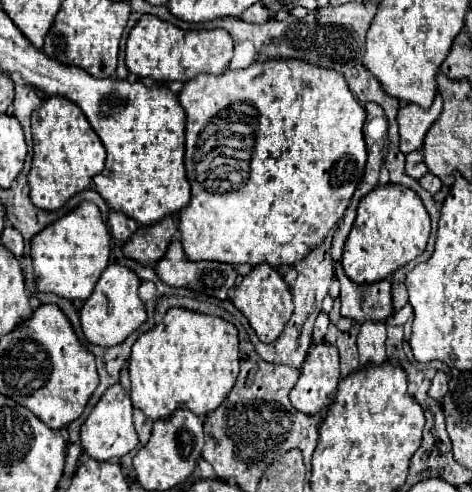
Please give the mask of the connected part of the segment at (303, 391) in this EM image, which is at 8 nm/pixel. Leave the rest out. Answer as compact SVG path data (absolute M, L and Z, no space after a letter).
M316 344L300 368L300 380L290 390L290 402L302 414L322 414L334 402L338 382L338 350L332 344Z

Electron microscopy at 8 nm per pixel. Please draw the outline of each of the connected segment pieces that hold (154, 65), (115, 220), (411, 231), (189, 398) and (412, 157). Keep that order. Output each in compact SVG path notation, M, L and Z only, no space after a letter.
M142 16L138 20L138 24L130 30L128 40L126 40L126 68L140 76L140 78L154 78L158 82L186 82L194 76L198 76L200 72L208 72L208 74L222 74L230 60L232 60L232 40L228 32L222 32L222 28L218 30L180 30L170 22L164 22L156 16Z
M110 210L110 214L108 214L108 228L110 228L110 232L112 232L112 236L116 240L126 242L134 234L134 230L138 228L138 222L132 220L132 218L128 218L122 212Z
M400 184L376 186L358 204L356 222L344 244L342 268L346 276L358 284L384 280L400 266L420 256L426 250L428 236L430 216L416 192L410 192L410 188L402 188Z
M170 308L162 324L134 342L128 370L132 380L132 404L148 418L168 418L178 408L204 416L216 410L236 384L240 372L238 330L222 318Z
M414 150L410 154L406 154L406 174L414 180L420 180L424 174L428 172L426 164L424 164L424 156L420 150Z

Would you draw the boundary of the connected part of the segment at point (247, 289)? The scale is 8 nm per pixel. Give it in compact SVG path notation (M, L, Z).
M258 264L252 268L252 272L248 276L242 278L240 286L234 292L232 298L234 306L248 318L250 326L254 328L254 332L258 334L258 338L262 342L272 342L280 336L280 332L284 330L286 322L292 316L292 294L290 294L290 286L284 282L284 278L268 264Z

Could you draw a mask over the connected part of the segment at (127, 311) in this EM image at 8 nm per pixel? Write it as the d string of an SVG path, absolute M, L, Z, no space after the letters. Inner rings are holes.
M110 264L102 272L92 296L84 302L80 310L80 322L88 342L98 346L118 346L134 330L138 330L140 324L146 322L146 308L138 296L138 286L140 286L140 278L126 266Z

